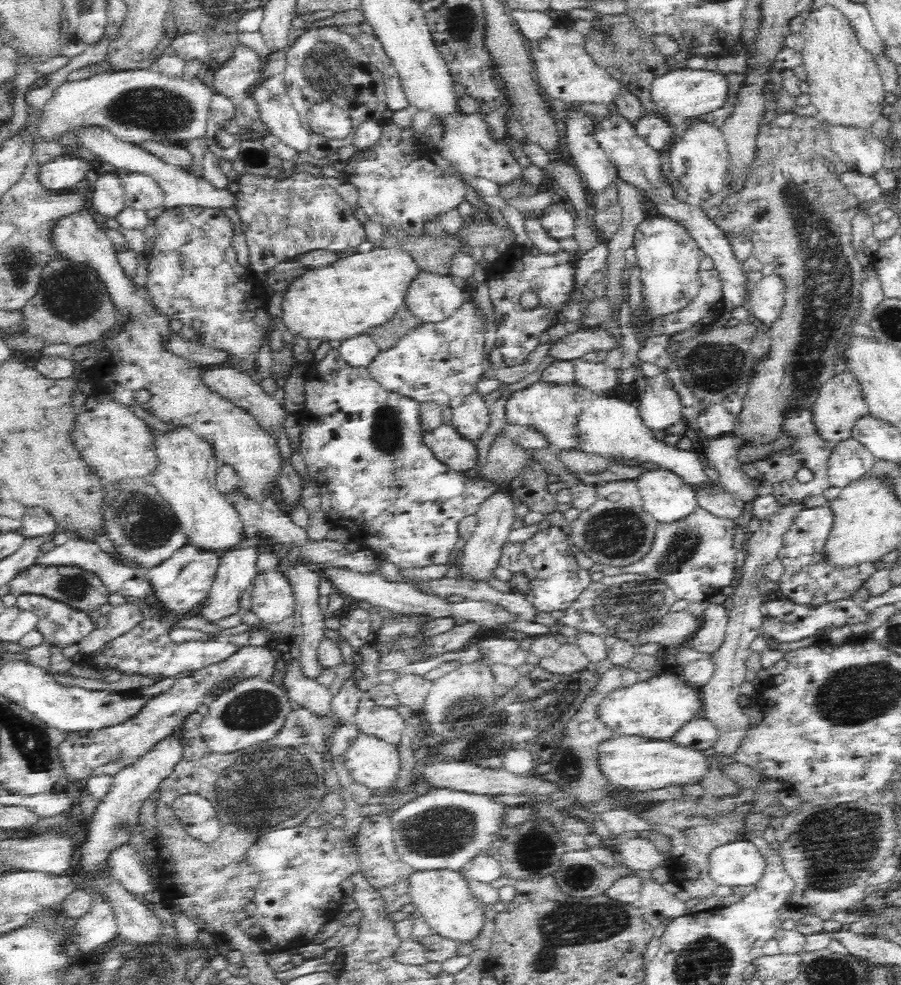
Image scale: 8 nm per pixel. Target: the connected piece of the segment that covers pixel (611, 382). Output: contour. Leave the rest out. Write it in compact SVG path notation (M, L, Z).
M575 361L575 382L589 387L594 392L615 395L622 391L620 370L607 367L605 364L589 364Z

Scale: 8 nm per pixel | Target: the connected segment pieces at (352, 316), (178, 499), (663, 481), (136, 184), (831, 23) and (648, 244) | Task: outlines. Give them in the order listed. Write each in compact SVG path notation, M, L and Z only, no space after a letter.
M399 246L352 254L329 266L308 269L306 274L295 279L287 289L280 316L294 334L308 340L342 343L362 334L368 335L371 328L388 324L396 311L404 308L407 294L422 272L414 257Z
M173 430L166 435L156 436L156 439L160 464L157 470L158 474L150 477L149 484L153 485L170 505L174 516L180 523L180 528L188 537L189 544L196 547L198 551L210 551L219 557L242 550L245 546L243 542L248 538L247 533L250 529L241 521L240 513L228 500L228 497L220 494L216 489L216 470L219 466L212 454L212 447L188 430L180 432Z
M646 468L635 478L637 488L643 499L643 510L650 513L660 522L672 522L690 514L697 504L697 496L685 484L684 479L672 470L666 468Z
M119 172L119 179L124 191L125 208L146 213L163 206L164 191L152 177L142 173Z
M831 4L822 7L813 7L805 14L804 26L801 28L801 37L804 41L803 56L804 68L807 72L809 86L809 100L819 110L819 117L830 124L846 124L866 128L883 116L884 96L882 75L876 61L871 54L859 43L848 17Z
M646 218L633 239L636 251L636 271L642 281L644 316L648 323L657 323L661 318L686 308L696 298L701 288L699 264L704 257L698 244L678 224L666 218Z

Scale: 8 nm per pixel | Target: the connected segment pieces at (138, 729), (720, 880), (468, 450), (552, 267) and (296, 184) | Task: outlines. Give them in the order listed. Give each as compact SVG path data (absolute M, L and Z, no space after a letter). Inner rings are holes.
M267 646L242 647L234 656L220 664L207 666L189 676L177 679L170 690L145 700L145 704L138 712L127 720L103 728L68 734L59 745L64 780L81 781L87 778L95 768L104 766L113 759L133 761L145 756L148 752L152 752L162 740L177 733L178 727L182 727L186 718L196 713L201 704L209 705L222 691L230 688L231 684L252 677L271 680L276 661Z
M744 839L718 846L709 858L709 875L720 886L756 885L766 867L758 847Z
M442 424L432 432L425 432L423 441L435 452L435 457L456 472L466 472L478 466L478 448L472 440L464 438L452 425Z
M513 245L486 270L490 300L495 308L496 347L508 367L520 366L530 360L532 352L540 346L540 334L558 323L556 314L561 312L566 303L575 299L575 272L569 260L570 255L563 251L559 256L548 256L532 248ZM533 287L540 295L540 306L526 311L520 307L520 296Z
M295 171L285 173L276 179L260 179L246 173L239 180L238 215L242 220L242 231L246 235L246 243L250 249L250 273L260 282L277 264L293 260L298 254L313 249L330 250L338 253L352 250L367 242L365 224L354 216L354 210L342 200L336 190L326 182L325 177L317 179L310 173Z

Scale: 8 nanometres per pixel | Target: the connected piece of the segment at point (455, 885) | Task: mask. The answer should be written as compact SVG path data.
M446 868L440 870L416 870L409 876L408 893L410 895L410 904L415 906L418 916L424 918L431 928L432 933L450 938L455 941L472 941L480 934L482 926L484 926L484 908L482 904L478 904L477 898L470 892L470 884L468 880L460 874L460 872L452 872Z

